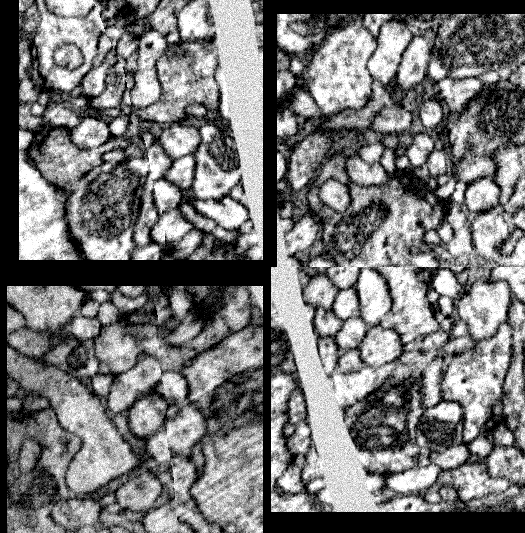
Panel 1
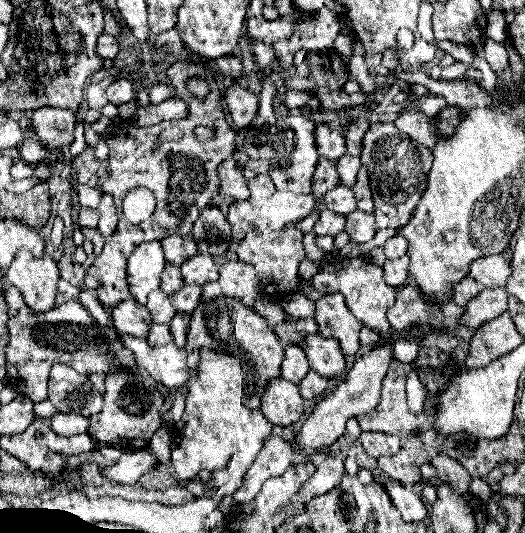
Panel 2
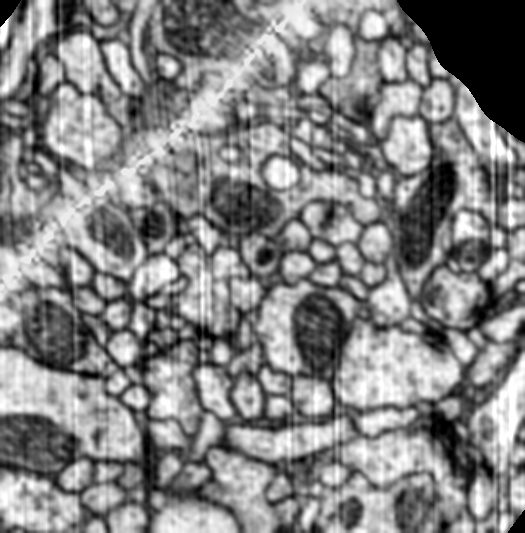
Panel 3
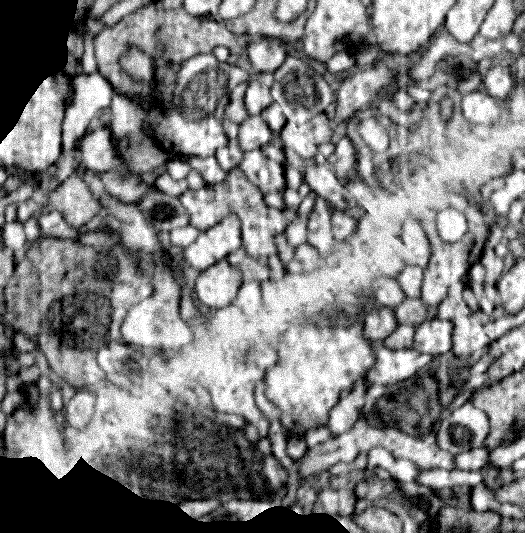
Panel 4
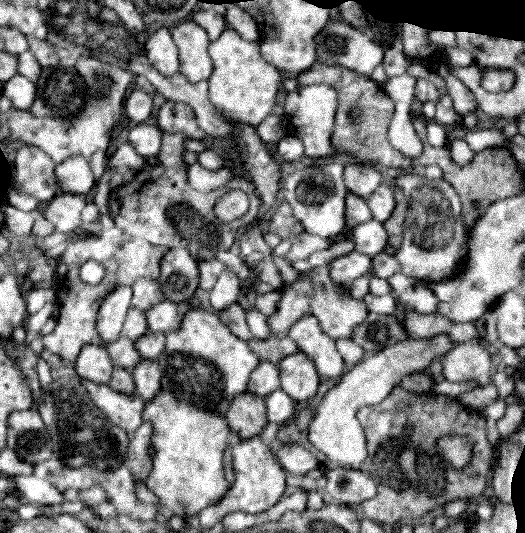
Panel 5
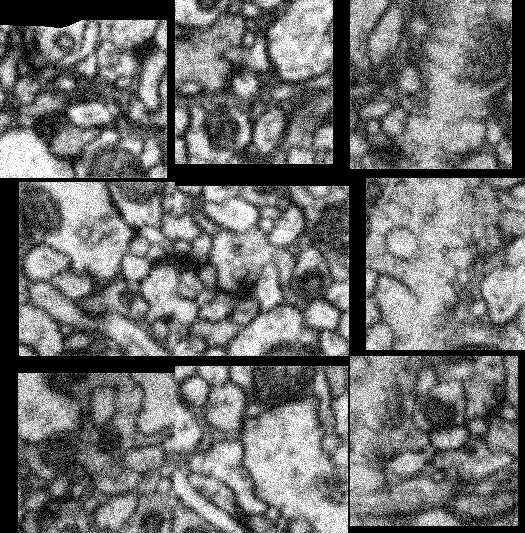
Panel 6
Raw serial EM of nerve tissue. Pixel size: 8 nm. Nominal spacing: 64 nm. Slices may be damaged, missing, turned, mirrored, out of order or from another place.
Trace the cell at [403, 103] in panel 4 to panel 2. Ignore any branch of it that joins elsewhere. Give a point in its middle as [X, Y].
[158, 93]

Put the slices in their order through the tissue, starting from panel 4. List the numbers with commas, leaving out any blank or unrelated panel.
4, 5, 1, 6, 2, 3

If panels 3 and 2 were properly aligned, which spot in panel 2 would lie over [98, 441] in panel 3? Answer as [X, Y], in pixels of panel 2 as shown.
[453, 267]

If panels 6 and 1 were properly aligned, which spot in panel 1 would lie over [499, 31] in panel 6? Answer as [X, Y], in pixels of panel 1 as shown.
[514, 94]

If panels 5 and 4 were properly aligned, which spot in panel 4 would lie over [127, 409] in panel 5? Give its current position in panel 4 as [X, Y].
[382, 365]

